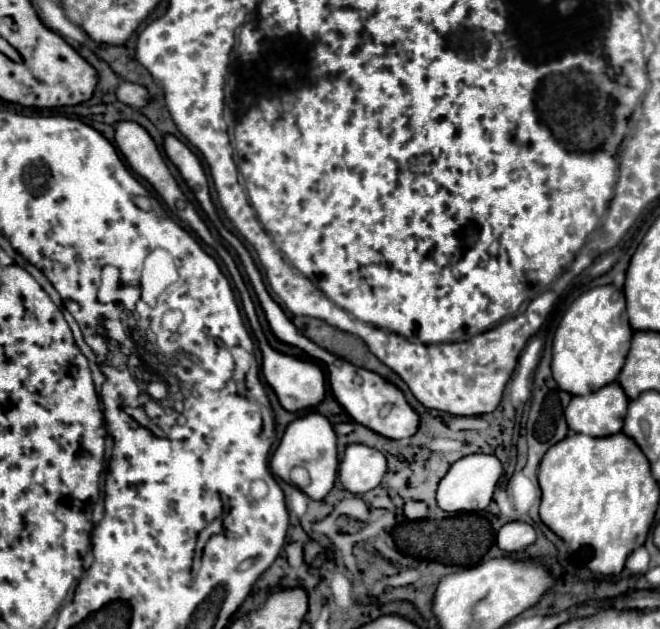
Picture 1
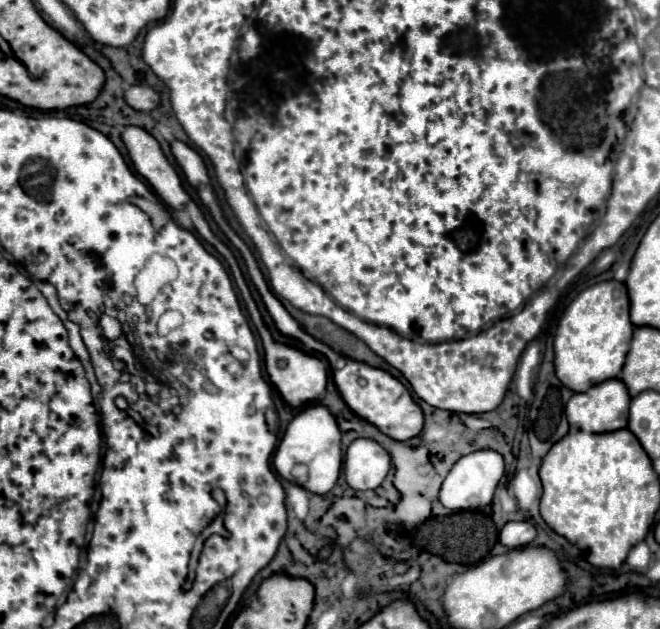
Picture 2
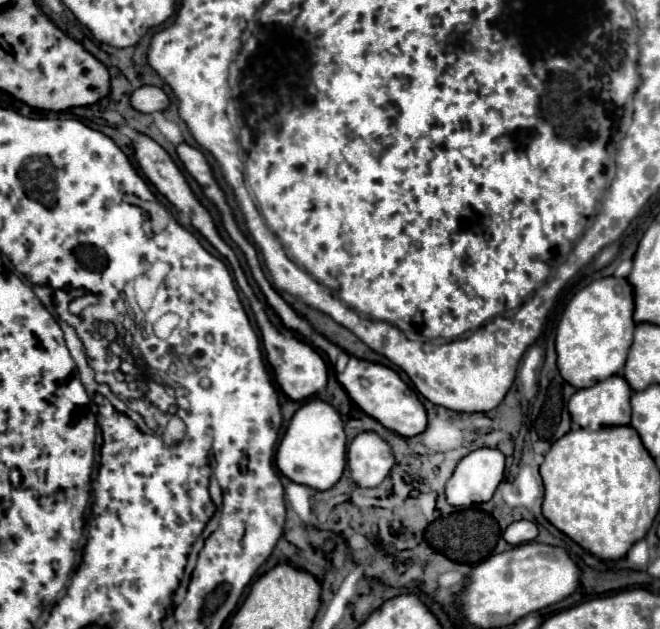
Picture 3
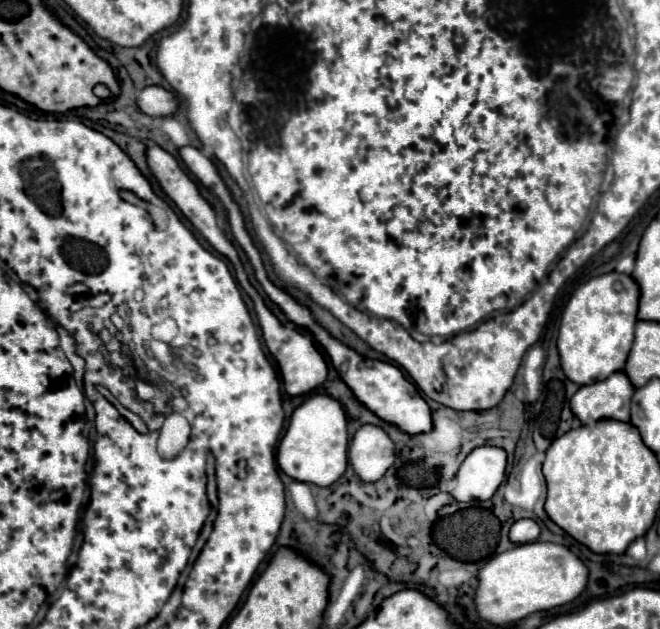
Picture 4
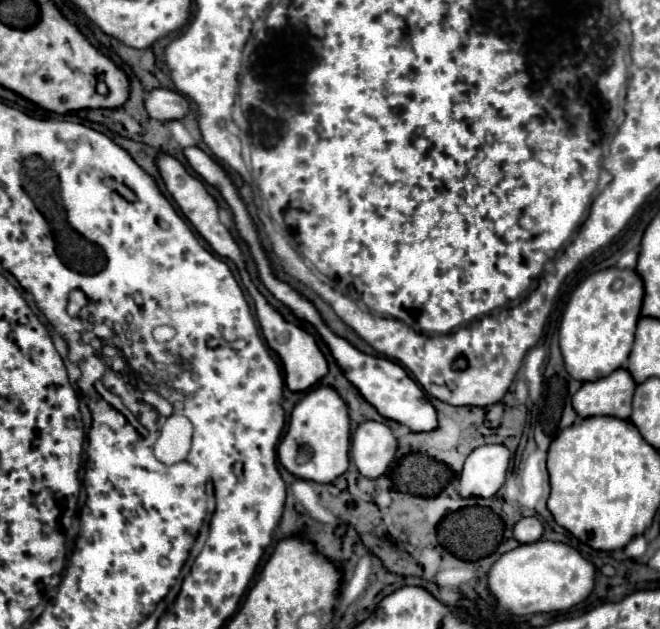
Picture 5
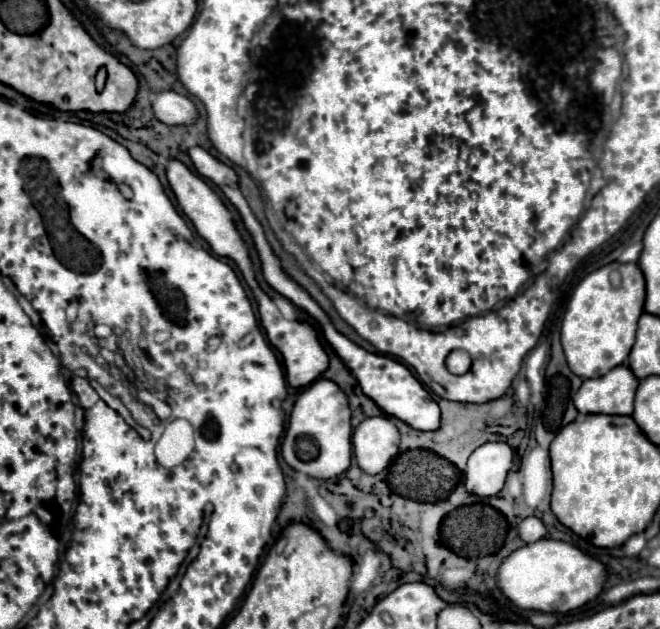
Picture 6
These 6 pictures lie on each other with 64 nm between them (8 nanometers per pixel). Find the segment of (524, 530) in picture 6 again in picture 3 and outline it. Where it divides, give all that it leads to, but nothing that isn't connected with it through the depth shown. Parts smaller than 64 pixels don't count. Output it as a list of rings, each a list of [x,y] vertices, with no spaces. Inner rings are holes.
[[[518,520],[512,522],[506,530],[504,530],[504,540],[512,546],[520,546],[520,544],[528,544],[538,536],[538,528],[534,522],[528,520]]]

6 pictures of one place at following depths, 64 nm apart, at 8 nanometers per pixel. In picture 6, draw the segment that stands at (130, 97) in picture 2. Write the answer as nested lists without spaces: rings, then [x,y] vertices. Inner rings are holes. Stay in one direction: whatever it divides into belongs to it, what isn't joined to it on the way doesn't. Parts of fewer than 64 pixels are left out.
[[[174,90],[158,92],[156,98],[152,98],[152,112],[160,122],[168,126],[192,124],[198,118],[196,106],[186,96]]]

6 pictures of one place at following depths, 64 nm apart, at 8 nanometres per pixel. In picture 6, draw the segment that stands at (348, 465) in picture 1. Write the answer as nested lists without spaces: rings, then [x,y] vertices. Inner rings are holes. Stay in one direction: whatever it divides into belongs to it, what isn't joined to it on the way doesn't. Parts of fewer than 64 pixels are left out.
[[[386,416],[366,418],[352,436],[356,462],[366,474],[380,474],[386,470],[398,454],[398,444],[398,428]]]

